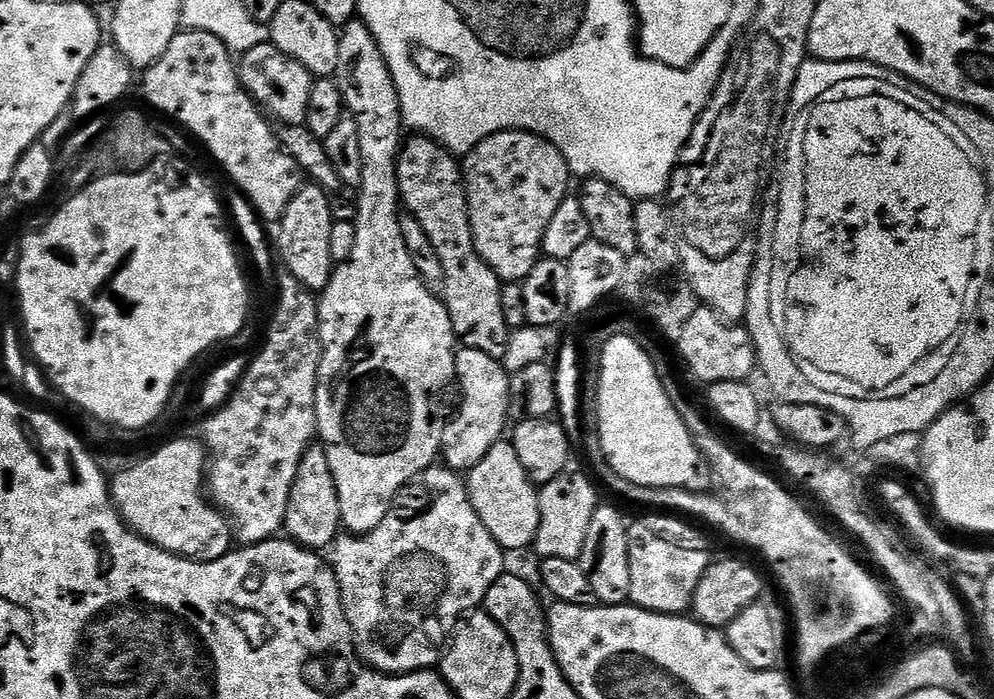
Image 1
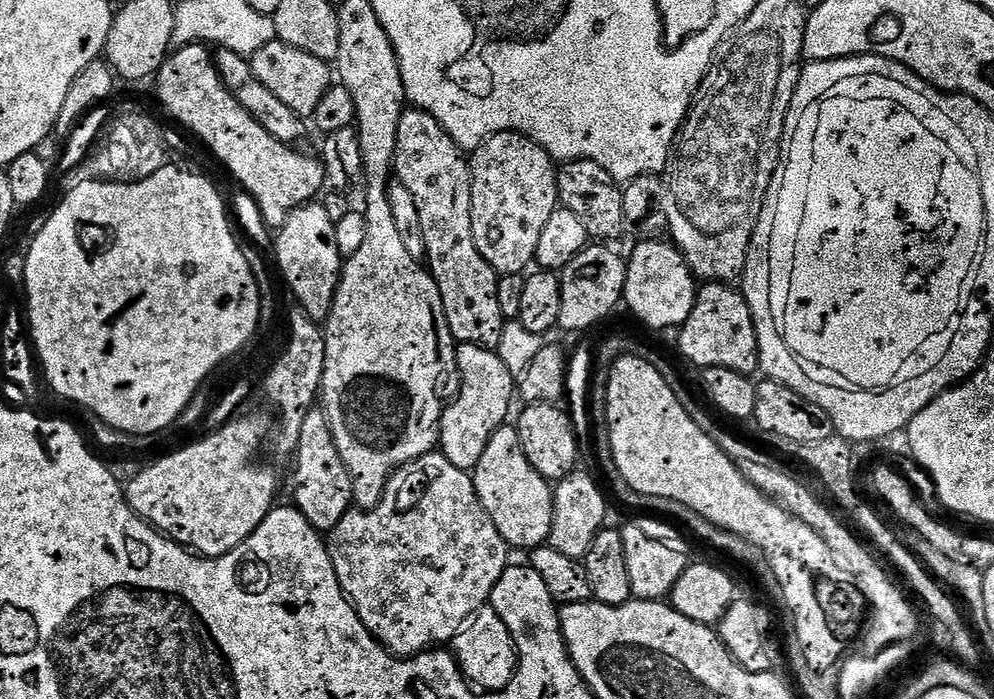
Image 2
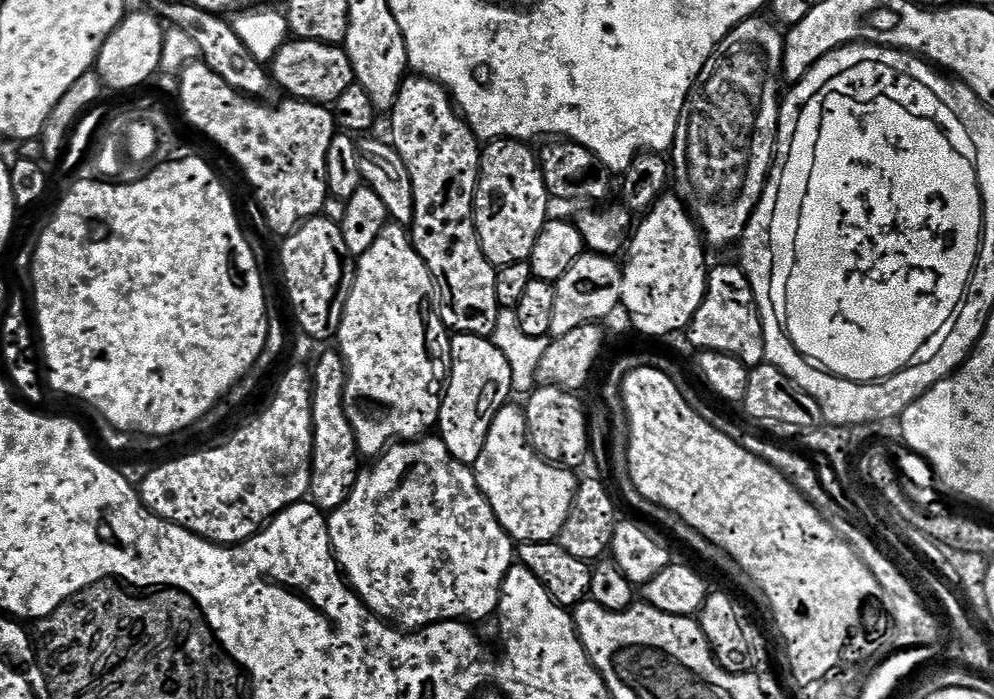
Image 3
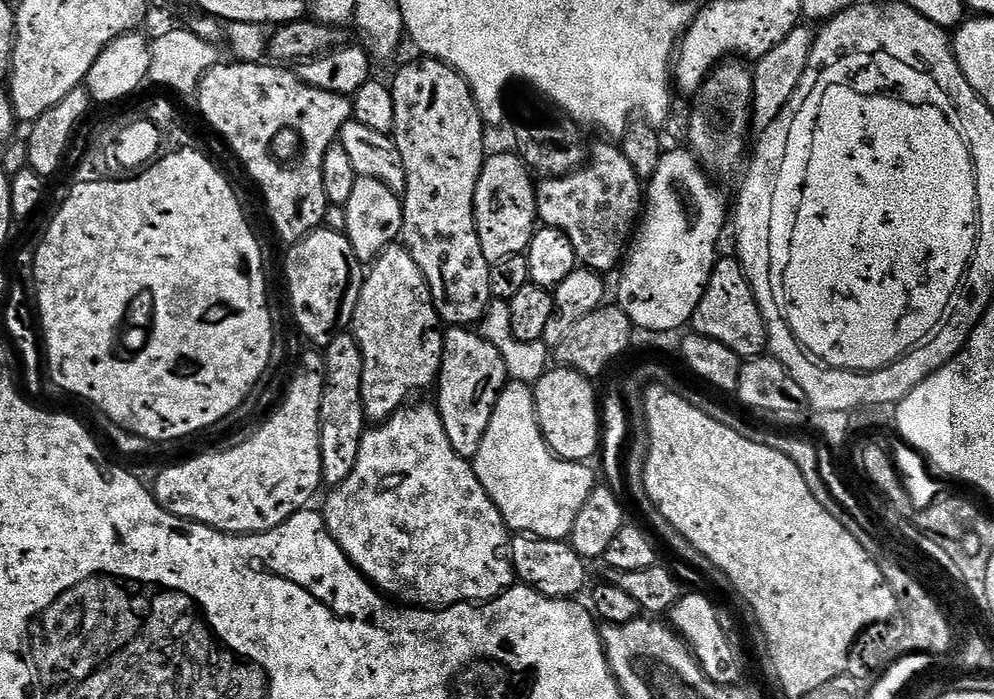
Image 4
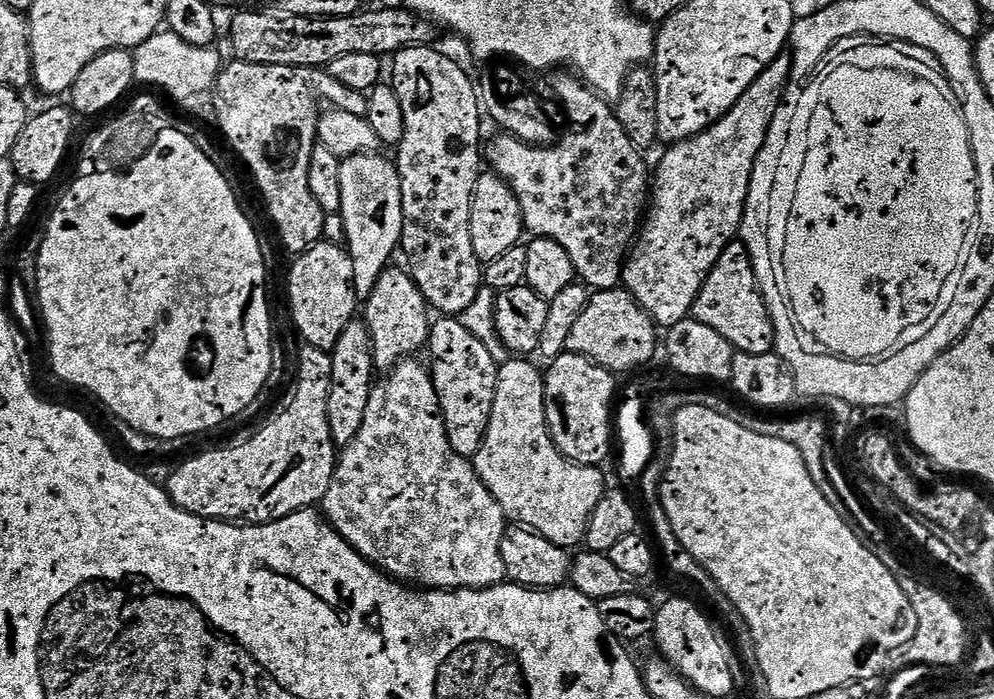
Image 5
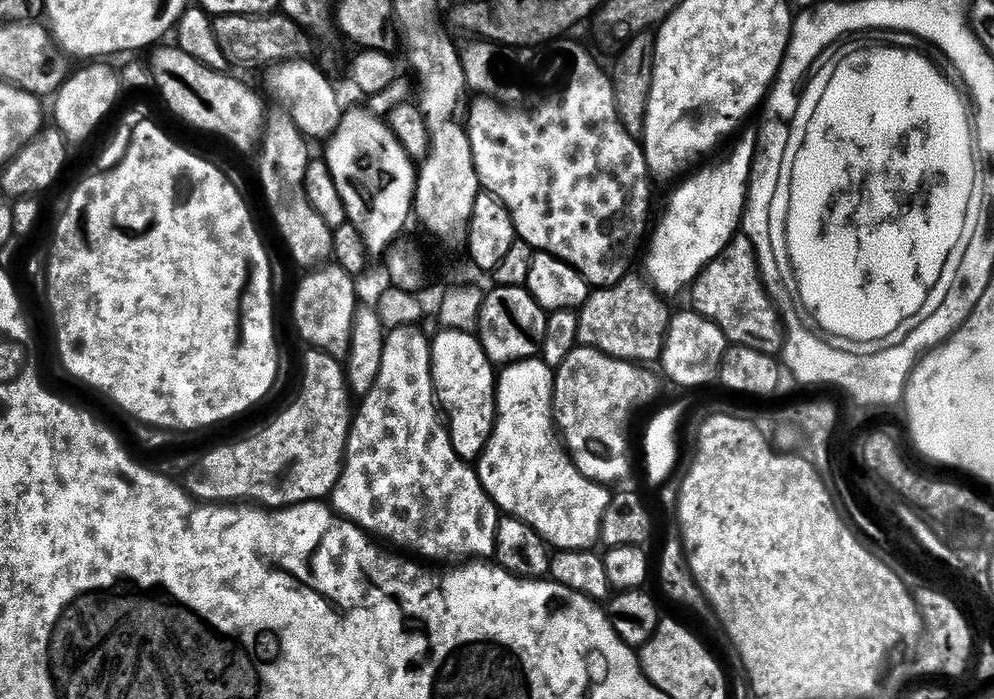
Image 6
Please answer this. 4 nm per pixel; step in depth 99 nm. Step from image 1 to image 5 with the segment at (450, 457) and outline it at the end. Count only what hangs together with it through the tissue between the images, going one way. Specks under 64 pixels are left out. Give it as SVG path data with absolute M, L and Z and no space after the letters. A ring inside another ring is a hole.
M440 318L432 325L430 349L432 381L440 395L448 437L458 454L475 458L484 445L488 423L492 421L492 407L496 404L498 360L492 357L487 343L475 337L456 318Z

